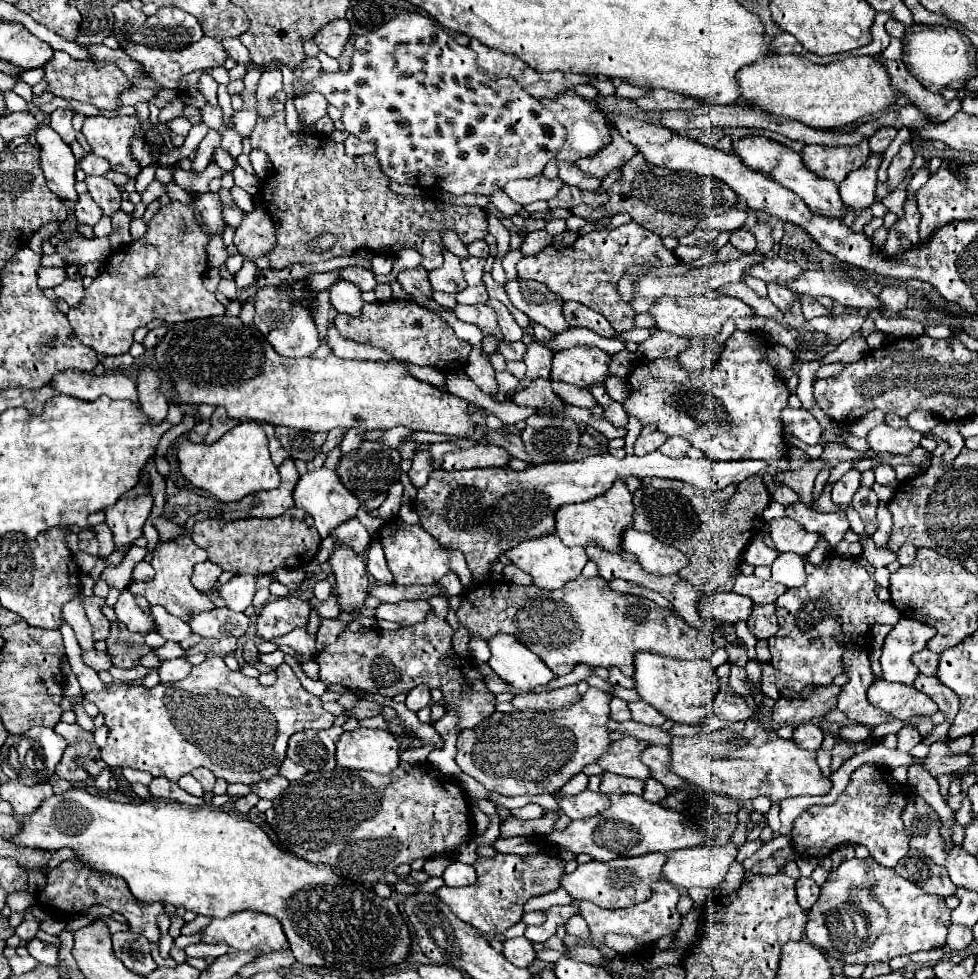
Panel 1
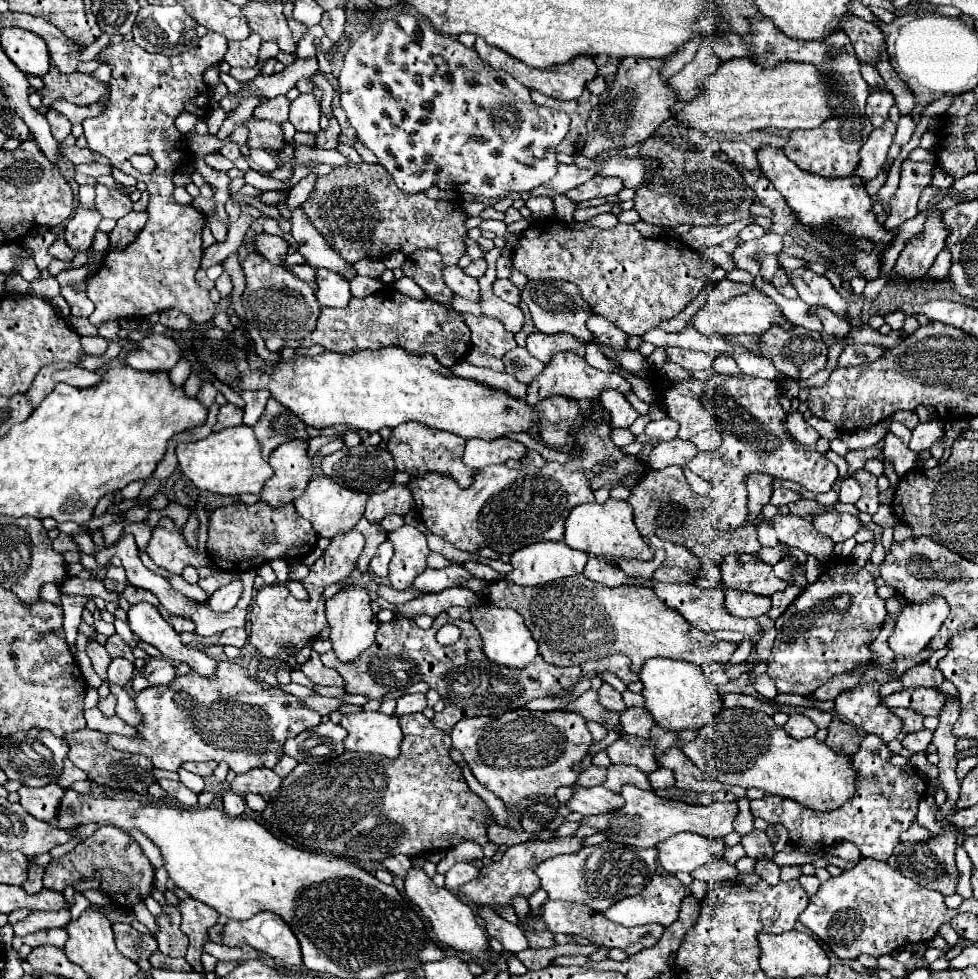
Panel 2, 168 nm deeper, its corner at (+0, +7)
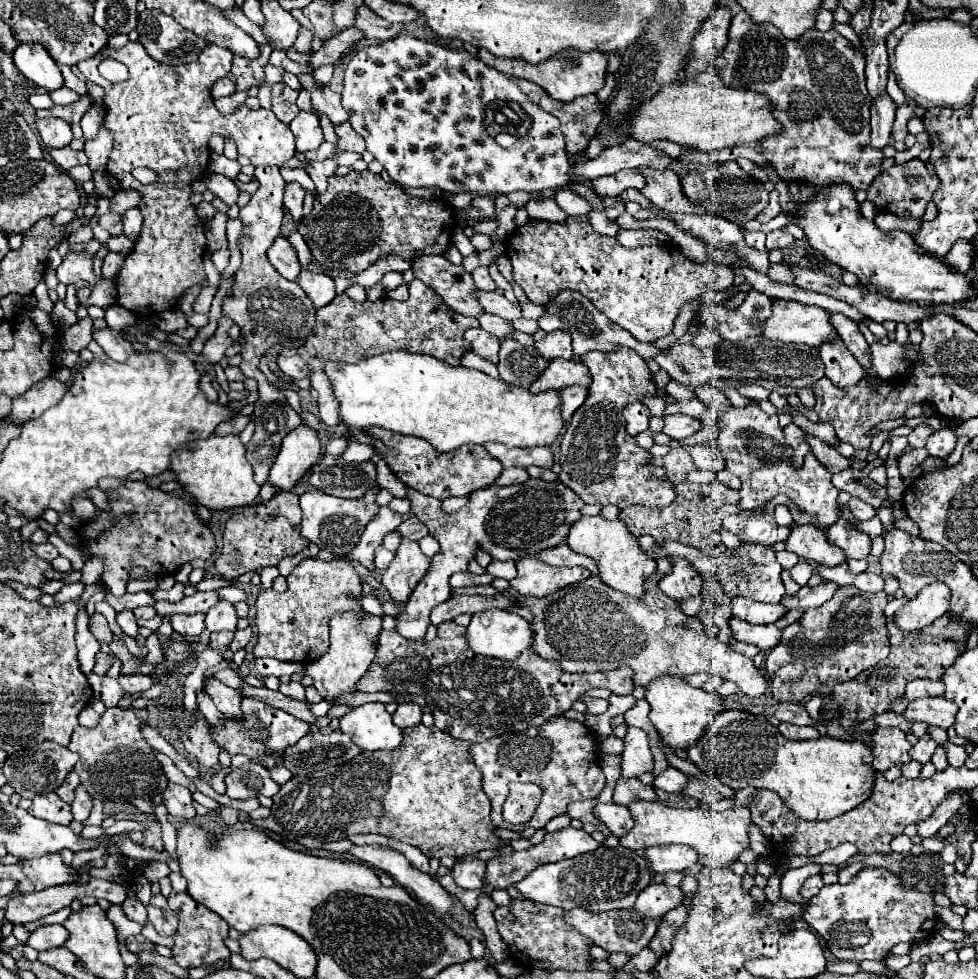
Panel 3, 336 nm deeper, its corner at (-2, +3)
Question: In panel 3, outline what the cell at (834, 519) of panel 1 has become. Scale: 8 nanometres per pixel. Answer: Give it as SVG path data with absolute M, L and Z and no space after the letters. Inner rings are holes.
M841 518L837 524L833 524L833 528L829 528L827 540L831 544L843 548L849 558L867 558L871 552L869 534L851 528L849 522L845 522L845 518Z

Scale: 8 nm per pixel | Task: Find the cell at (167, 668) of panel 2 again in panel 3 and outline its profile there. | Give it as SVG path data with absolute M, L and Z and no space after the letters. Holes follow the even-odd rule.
M133 674L133 676L119 676L119 684L129 694L141 694L141 692L149 690L153 682L151 682L151 676Z

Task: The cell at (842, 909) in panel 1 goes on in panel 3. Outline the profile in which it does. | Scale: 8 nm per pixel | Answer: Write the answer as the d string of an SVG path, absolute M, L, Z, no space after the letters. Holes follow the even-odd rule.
M865 868L861 870L849 884L829 884L819 890L817 896L809 900L809 908L803 912L803 920L819 934L825 938L827 948L837 960L853 960L853 962L863 962L863 960L885 960L887 952L899 944L899 942L921 942L929 936L933 936L935 930L935 902L933 894L925 892L915 892L915 890L905 890L899 884L899 876L887 872L885 868Z

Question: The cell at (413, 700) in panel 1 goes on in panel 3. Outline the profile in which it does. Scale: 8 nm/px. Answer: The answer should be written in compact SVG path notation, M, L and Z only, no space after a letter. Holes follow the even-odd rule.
M401 704L401 706L397 706L397 710L393 714L393 724L399 726L401 730L413 728L415 724L421 722L421 716L423 716L423 712L417 704Z

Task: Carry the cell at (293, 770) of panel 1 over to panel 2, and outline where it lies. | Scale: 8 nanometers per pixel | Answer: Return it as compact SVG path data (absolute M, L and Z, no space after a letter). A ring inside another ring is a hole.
M283 756L283 758L277 762L277 766L273 768L273 772L275 772L277 776L285 778L285 776L291 774L291 770L293 770L295 766L297 766L297 760L295 760L295 758L291 758L291 756Z

